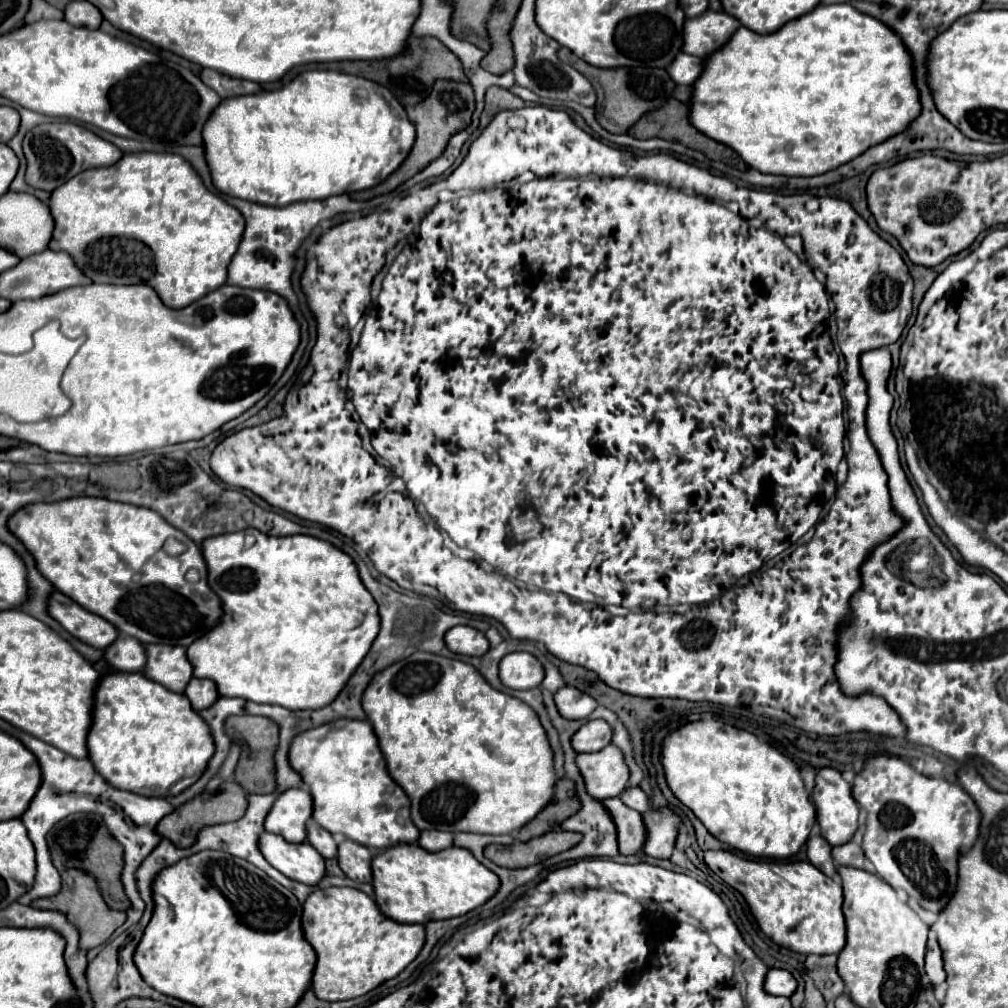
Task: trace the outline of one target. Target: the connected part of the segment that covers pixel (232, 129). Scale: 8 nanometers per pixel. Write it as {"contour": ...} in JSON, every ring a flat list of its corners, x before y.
{"contour":[[309,70,279,90,221,100,203,128,213,186,267,206,371,188,403,164,413,142,413,124,385,86,335,70]]}

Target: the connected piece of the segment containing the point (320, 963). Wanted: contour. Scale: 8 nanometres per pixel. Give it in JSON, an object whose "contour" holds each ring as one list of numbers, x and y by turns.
{"contour":[[317,888,303,904,301,928,317,954,311,990,319,1000,337,1002,361,996,381,982,395,978,425,944,421,924,401,924,383,916,377,904,357,888]]}

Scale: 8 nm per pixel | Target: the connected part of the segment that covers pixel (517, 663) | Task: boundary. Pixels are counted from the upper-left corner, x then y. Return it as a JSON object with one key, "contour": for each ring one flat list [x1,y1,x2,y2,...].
{"contour":[[511,652,499,662,499,678,503,686,515,690,537,688,543,680,543,666,529,652]]}

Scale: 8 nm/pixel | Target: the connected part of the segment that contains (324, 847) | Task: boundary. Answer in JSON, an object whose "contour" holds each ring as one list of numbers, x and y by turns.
{"contour":[[313,818,307,820,307,842,311,842,323,858,333,858,337,854,337,842,333,840,333,834,321,828]]}

